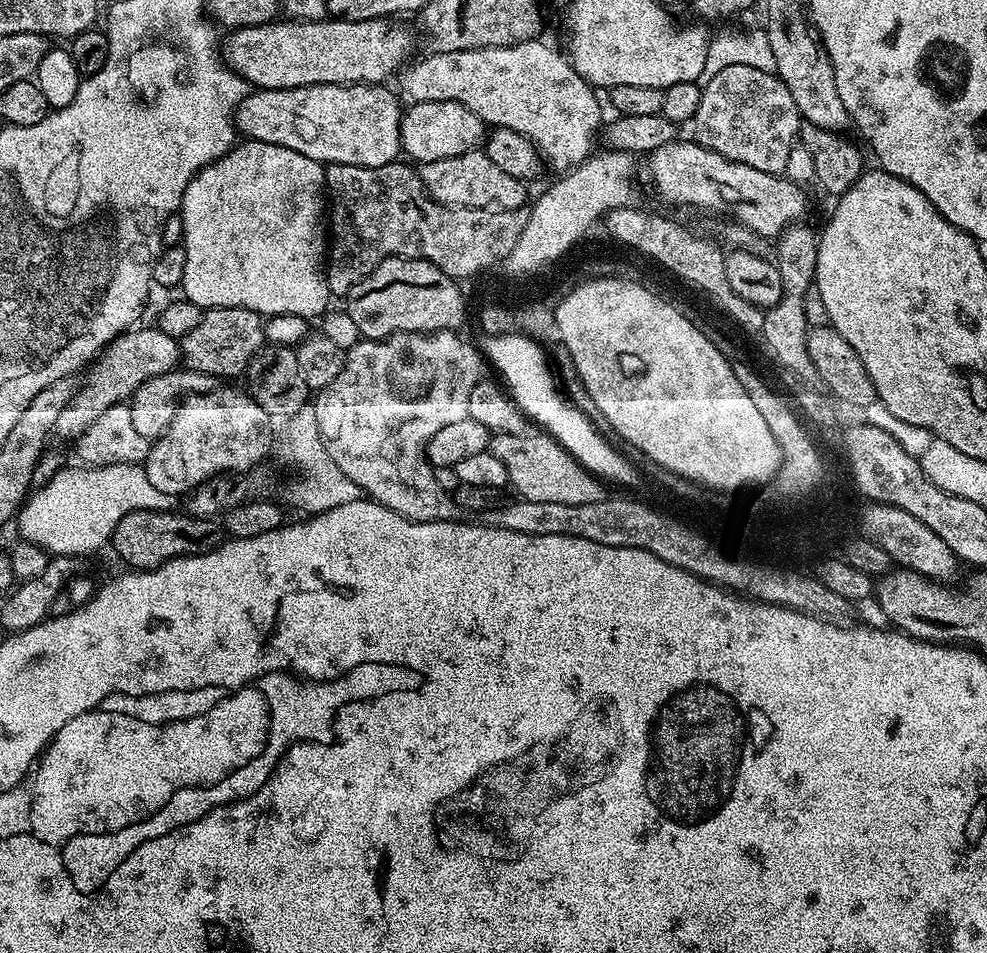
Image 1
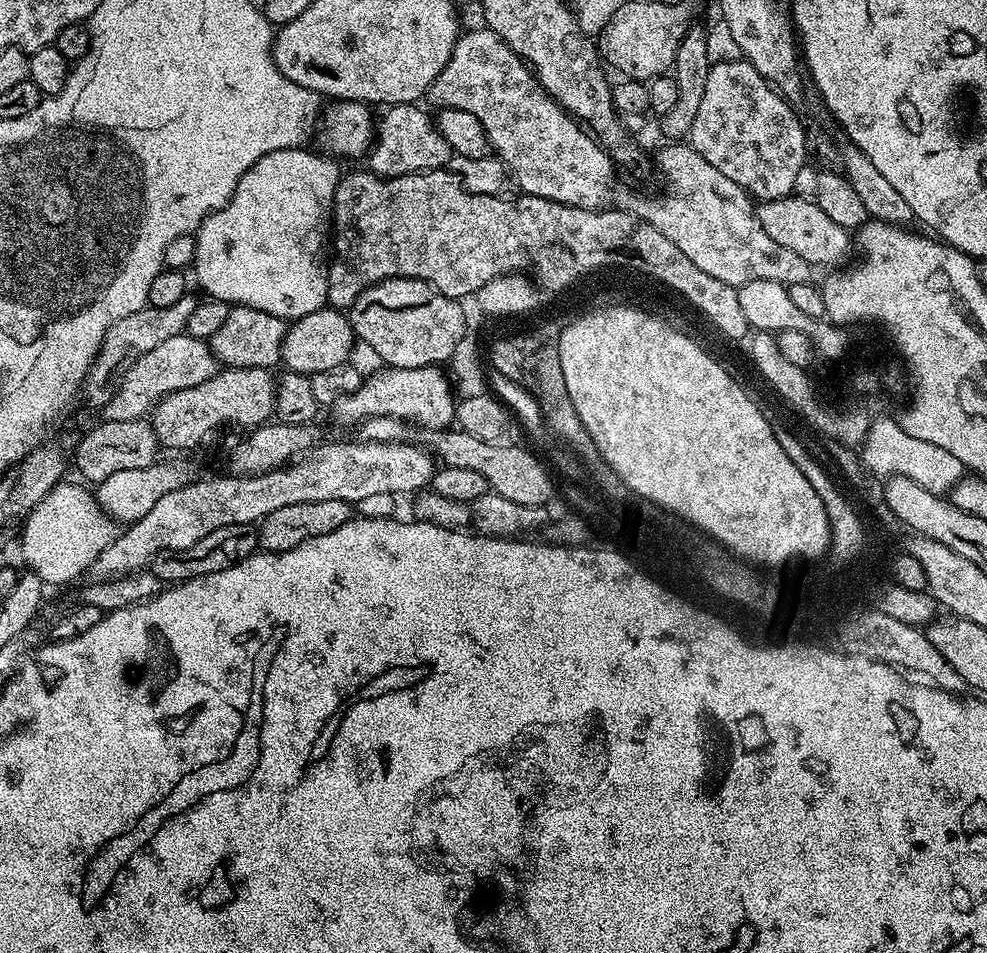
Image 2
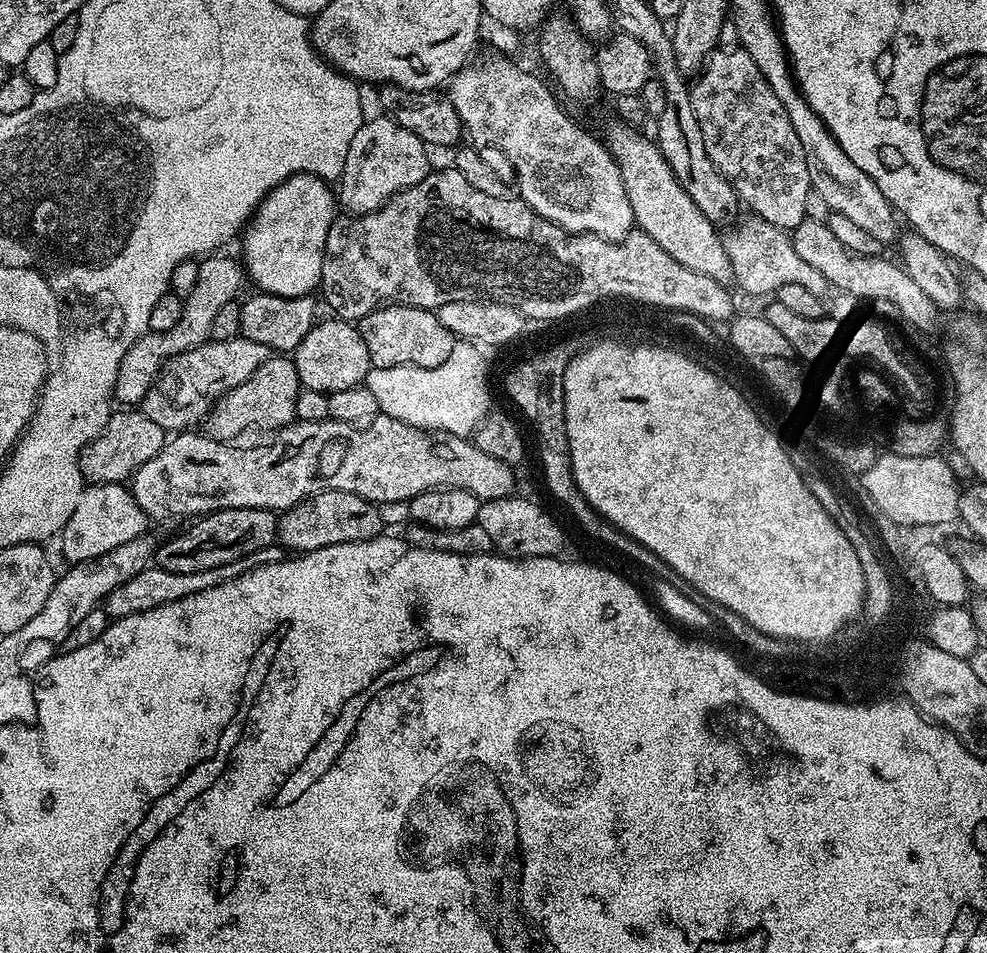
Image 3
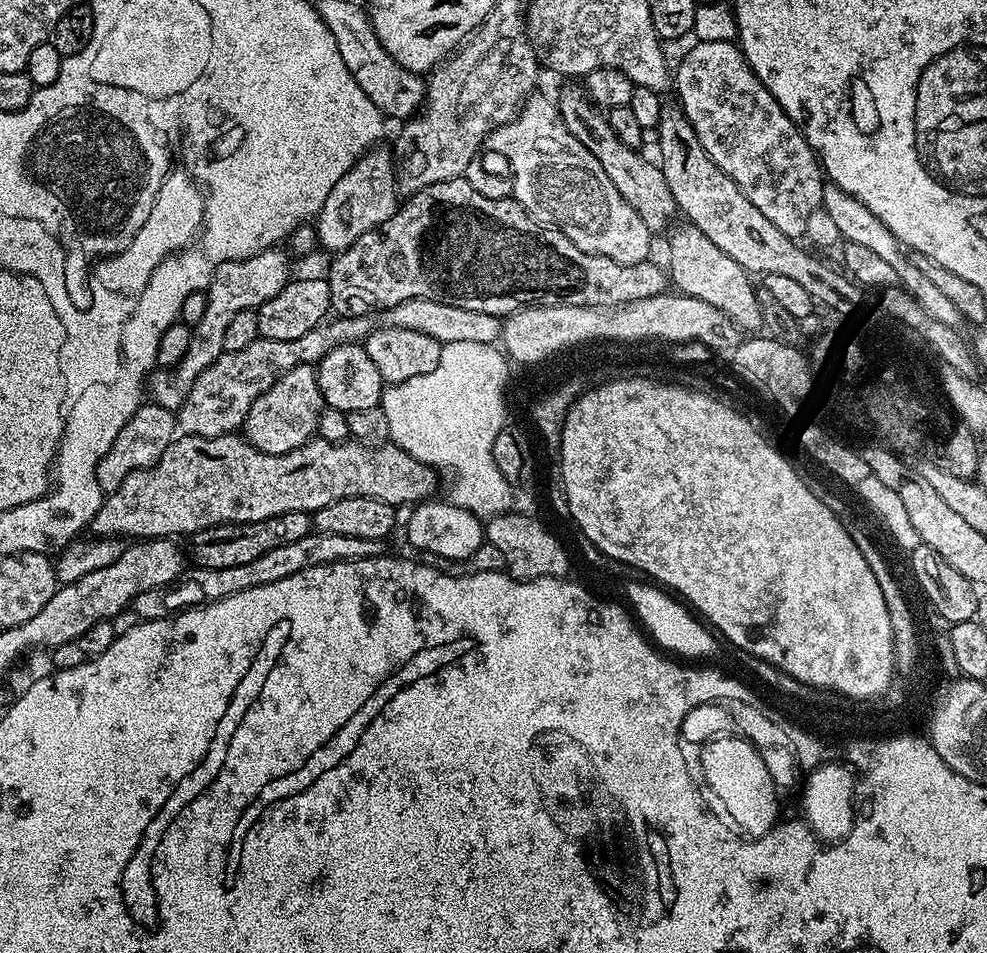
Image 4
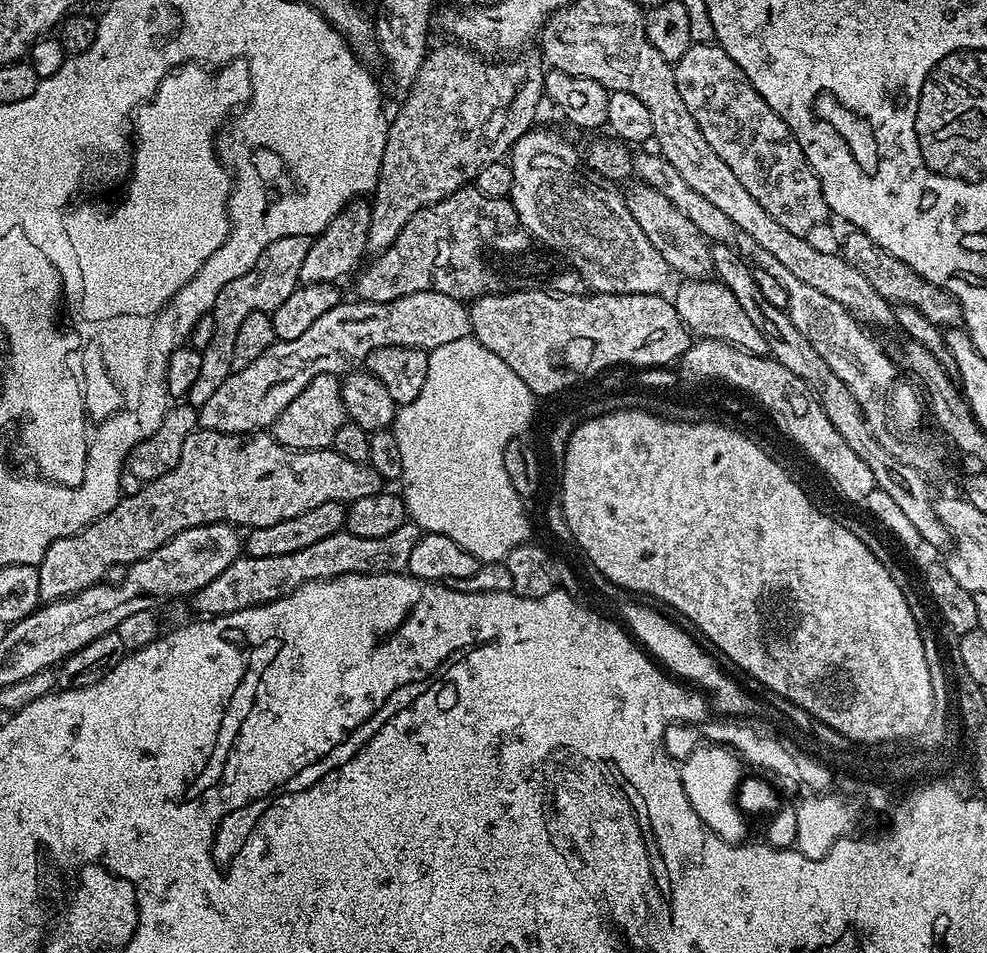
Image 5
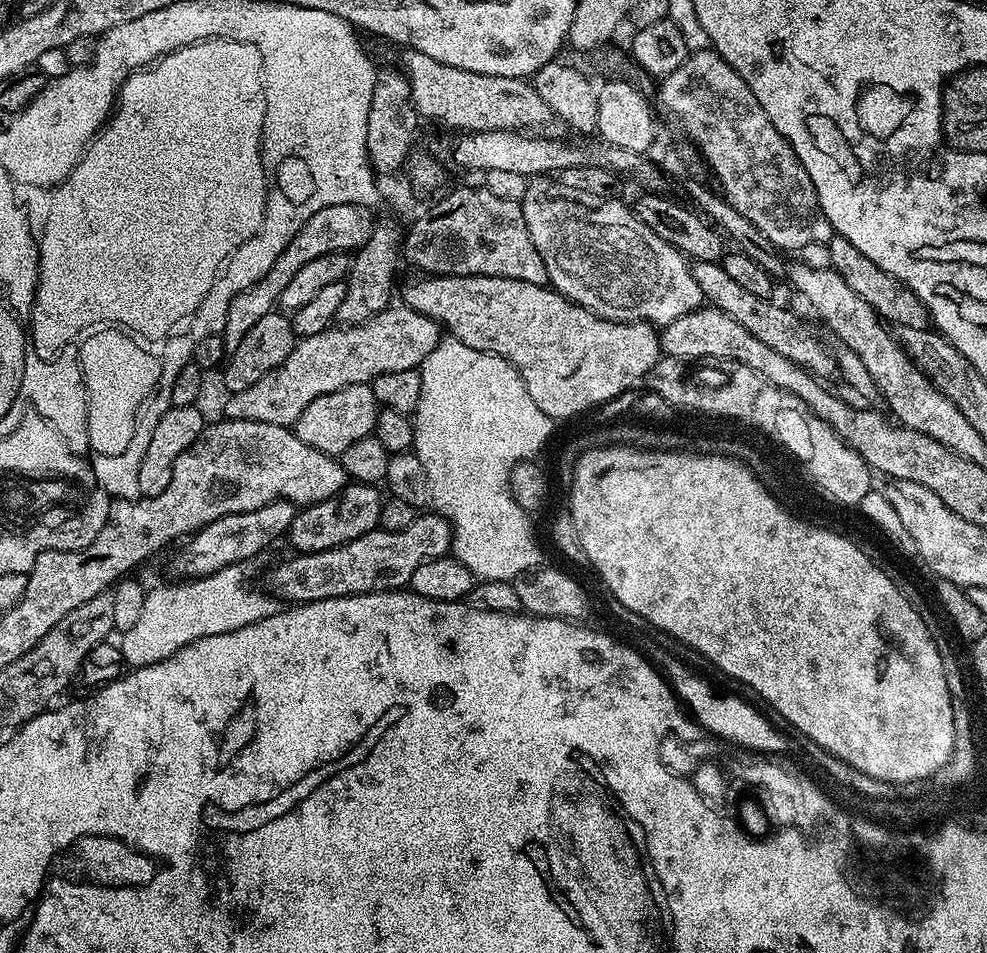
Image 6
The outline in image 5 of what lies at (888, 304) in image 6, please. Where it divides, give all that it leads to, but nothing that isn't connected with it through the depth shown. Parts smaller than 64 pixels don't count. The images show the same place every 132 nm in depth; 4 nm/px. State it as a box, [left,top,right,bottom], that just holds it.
[842,230,964,329]

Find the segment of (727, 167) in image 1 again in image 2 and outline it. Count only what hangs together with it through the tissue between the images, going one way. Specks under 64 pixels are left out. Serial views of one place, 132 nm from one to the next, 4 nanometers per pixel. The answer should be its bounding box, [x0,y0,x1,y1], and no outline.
[756,194,850,270]

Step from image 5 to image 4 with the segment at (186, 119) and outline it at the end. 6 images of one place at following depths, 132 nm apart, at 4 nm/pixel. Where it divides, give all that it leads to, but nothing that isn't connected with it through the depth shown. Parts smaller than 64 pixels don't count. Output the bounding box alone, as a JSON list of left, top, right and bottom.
[100,170,206,290]

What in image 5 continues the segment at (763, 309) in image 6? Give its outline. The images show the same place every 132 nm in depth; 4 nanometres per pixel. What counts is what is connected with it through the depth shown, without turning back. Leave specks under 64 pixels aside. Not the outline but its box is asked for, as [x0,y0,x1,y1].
[626,182,712,279]

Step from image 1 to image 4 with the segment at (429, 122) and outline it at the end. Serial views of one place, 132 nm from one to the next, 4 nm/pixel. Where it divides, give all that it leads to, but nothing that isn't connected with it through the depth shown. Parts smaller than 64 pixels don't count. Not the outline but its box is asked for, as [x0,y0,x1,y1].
[314,146,398,254]

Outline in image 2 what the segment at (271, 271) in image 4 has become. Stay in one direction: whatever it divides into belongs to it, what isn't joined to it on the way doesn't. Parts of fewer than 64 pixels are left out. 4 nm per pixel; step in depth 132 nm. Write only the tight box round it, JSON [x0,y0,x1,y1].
[82,294,198,410]

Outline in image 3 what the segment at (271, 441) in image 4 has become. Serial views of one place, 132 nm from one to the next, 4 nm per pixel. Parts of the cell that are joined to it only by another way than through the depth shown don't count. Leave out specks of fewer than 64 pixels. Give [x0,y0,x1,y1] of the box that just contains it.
[203,354,301,442]

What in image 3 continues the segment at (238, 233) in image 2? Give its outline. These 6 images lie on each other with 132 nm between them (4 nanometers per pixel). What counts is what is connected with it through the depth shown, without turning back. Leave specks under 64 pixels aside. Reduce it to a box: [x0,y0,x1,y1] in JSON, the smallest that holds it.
[242,172,338,298]

